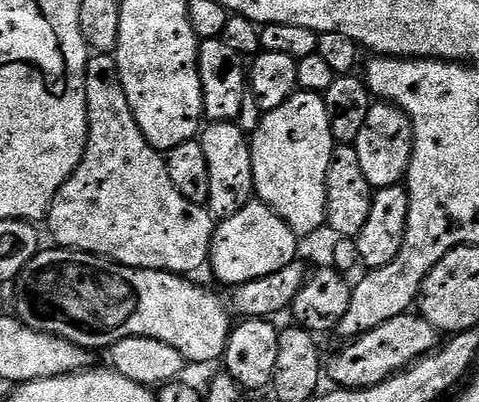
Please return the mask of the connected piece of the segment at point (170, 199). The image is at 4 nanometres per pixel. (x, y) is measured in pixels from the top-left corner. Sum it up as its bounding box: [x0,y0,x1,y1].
[45,54,216,277]

